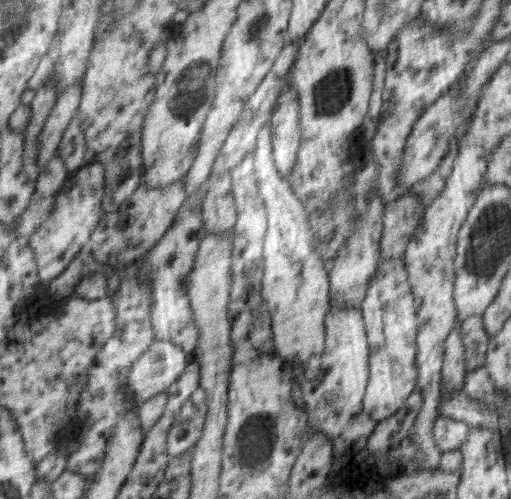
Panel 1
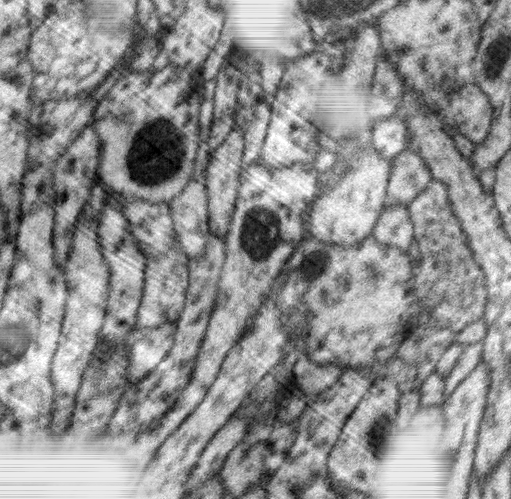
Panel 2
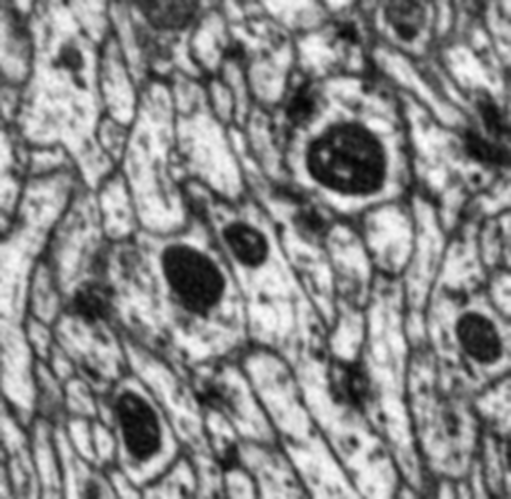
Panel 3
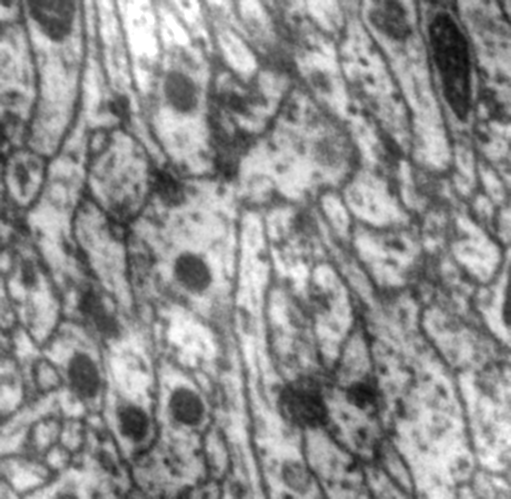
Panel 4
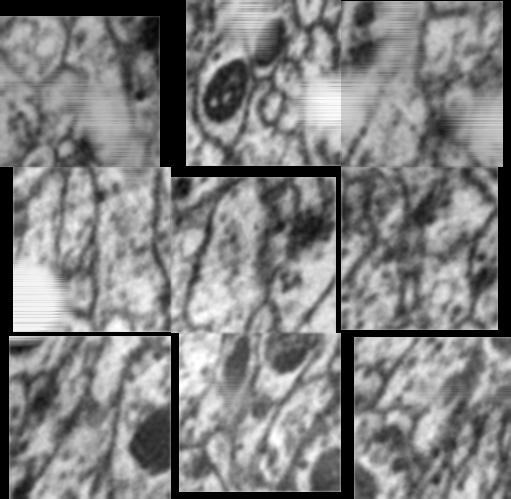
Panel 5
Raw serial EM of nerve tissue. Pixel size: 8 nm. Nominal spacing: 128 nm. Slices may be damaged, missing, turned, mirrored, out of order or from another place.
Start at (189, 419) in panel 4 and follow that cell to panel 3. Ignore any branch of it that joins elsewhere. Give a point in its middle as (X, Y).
(174, 498)

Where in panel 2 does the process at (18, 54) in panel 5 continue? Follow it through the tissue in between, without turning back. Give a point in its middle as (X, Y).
(395, 229)

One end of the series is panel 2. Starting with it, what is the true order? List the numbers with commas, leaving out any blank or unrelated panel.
2, 3, 5, 4, 1

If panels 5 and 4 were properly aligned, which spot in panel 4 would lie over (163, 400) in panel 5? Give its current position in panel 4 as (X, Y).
(189, 236)

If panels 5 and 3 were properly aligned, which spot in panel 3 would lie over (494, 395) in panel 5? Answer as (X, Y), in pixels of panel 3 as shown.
(188, 65)

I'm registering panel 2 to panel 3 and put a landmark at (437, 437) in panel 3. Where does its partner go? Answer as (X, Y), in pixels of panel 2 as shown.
(49, 435)

